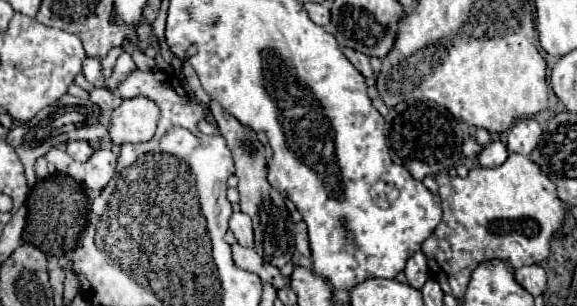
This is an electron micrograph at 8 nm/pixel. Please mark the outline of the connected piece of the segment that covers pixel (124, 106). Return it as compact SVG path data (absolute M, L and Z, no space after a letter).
M127 99L111 113L107 135L115 145L143 143L155 135L157 121L159 109L151 99Z

